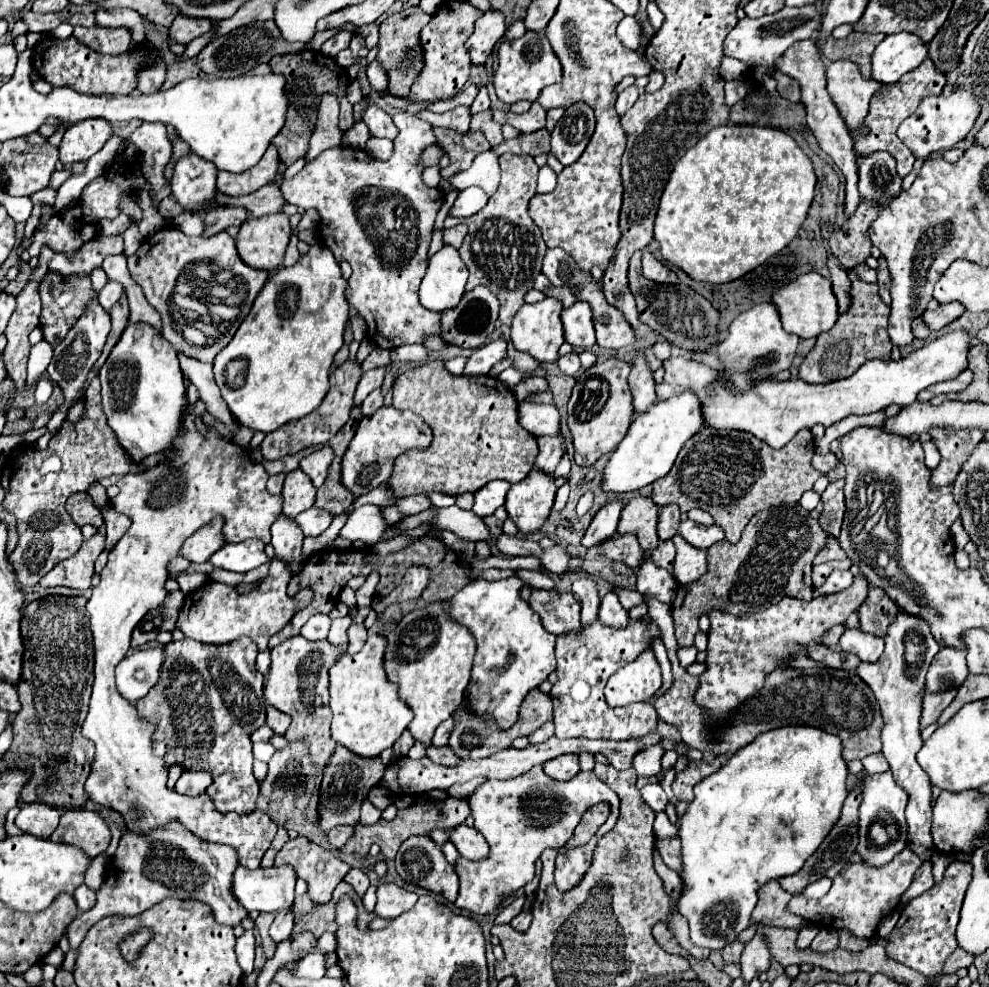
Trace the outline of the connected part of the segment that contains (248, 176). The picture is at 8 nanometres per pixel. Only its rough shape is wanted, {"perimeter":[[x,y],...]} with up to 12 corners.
{"perimeter":[[277,148],[241,174],[219,172],[217,192],[247,196],[273,182]]}

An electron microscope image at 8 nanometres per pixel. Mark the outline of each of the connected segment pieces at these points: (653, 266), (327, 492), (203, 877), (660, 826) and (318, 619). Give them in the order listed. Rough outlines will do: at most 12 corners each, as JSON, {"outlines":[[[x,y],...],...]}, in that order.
{"outlines":[[[643,252],[643,276],[675,284],[677,276],[651,252]],[[333,458],[315,506],[331,516],[345,514],[355,502],[341,484],[341,458]],[[177,822],[125,832],[95,906],[67,930],[77,950],[109,914],[167,896],[205,902],[219,924],[247,910],[231,894],[237,852]],[[657,812],[653,832],[657,838],[677,836],[665,812]],[[325,614],[311,616],[301,636],[315,642],[325,640],[331,618]]]}

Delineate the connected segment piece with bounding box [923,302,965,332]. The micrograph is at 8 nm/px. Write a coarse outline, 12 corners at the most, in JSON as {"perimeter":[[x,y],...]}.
{"perimeter":[[959,302],[927,310],[923,320],[931,332],[957,320],[965,308]]}

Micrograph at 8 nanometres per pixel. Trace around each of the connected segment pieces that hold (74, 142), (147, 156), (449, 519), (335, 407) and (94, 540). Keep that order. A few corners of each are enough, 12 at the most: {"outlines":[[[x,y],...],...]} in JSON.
{"outlines":[[[101,118],[67,128],[59,160],[85,162],[111,138]],[[143,122],[129,138],[141,152],[153,200],[171,194],[165,166],[171,142],[163,124]],[[457,506],[429,508],[401,520],[415,528],[433,520],[465,540],[489,540],[485,522]],[[347,360],[307,418],[267,434],[263,458],[327,444],[345,426],[361,374]],[[97,532],[59,562],[39,584],[91,588],[93,564],[105,548]]]}

